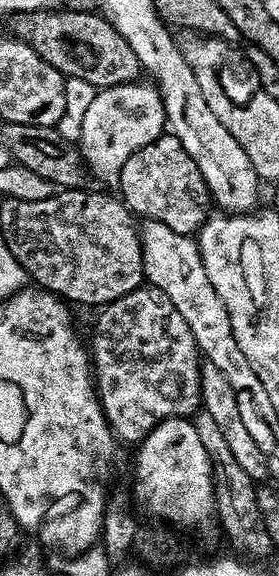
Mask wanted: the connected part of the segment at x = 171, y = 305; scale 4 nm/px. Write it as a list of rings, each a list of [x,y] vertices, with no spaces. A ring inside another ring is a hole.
[[[142,286],[131,290],[131,294],[123,294],[123,298],[104,305],[98,312],[101,313],[93,328],[91,362],[95,367],[95,387],[101,408],[105,412],[105,419],[109,421],[109,427],[113,429],[114,437],[121,442],[126,440],[130,446],[136,446],[161,421],[192,417],[203,404],[203,360],[187,322],[183,322],[183,314],[175,310],[175,302],[171,302],[171,298],[163,294],[163,290]]]

